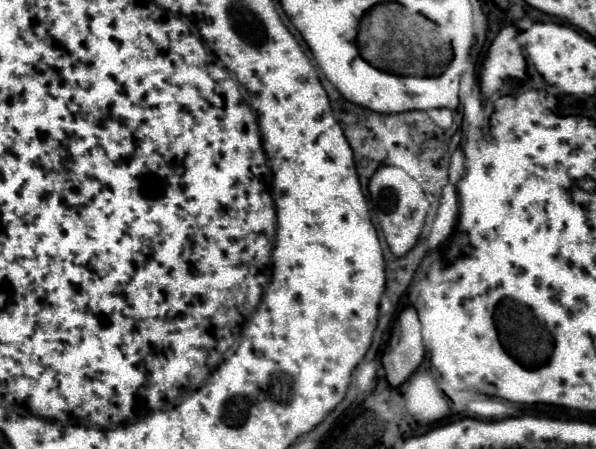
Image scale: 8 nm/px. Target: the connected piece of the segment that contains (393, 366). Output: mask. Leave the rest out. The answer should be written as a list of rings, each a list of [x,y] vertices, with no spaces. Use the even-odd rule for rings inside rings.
[[[410,306],[398,318],[402,338],[400,344],[382,354],[382,366],[386,370],[386,378],[392,386],[400,386],[408,380],[408,376],[418,368],[424,358],[424,344],[420,336],[420,320],[416,310]]]

